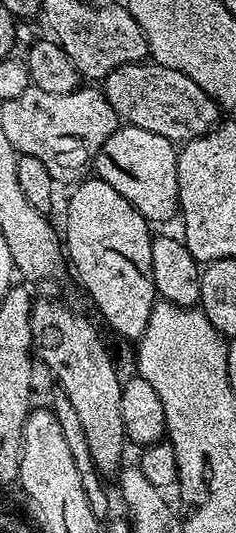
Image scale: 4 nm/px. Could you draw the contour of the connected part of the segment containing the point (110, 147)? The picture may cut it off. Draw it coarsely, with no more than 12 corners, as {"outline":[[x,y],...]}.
{"outline":[[118,125],[95,174],[150,224],[178,217],[178,147]]}

